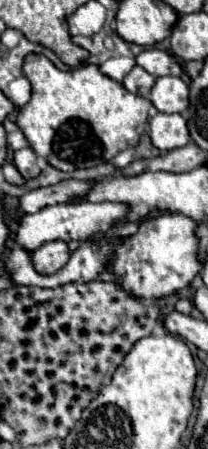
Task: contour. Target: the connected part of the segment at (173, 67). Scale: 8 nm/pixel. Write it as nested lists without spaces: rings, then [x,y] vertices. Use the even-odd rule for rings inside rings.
[[[146,49],[136,57],[136,63],[140,67],[144,67],[150,75],[160,77],[160,75],[176,75],[180,77],[184,73],[182,63],[178,61],[178,57],[174,57],[172,53],[166,53],[162,49]]]

